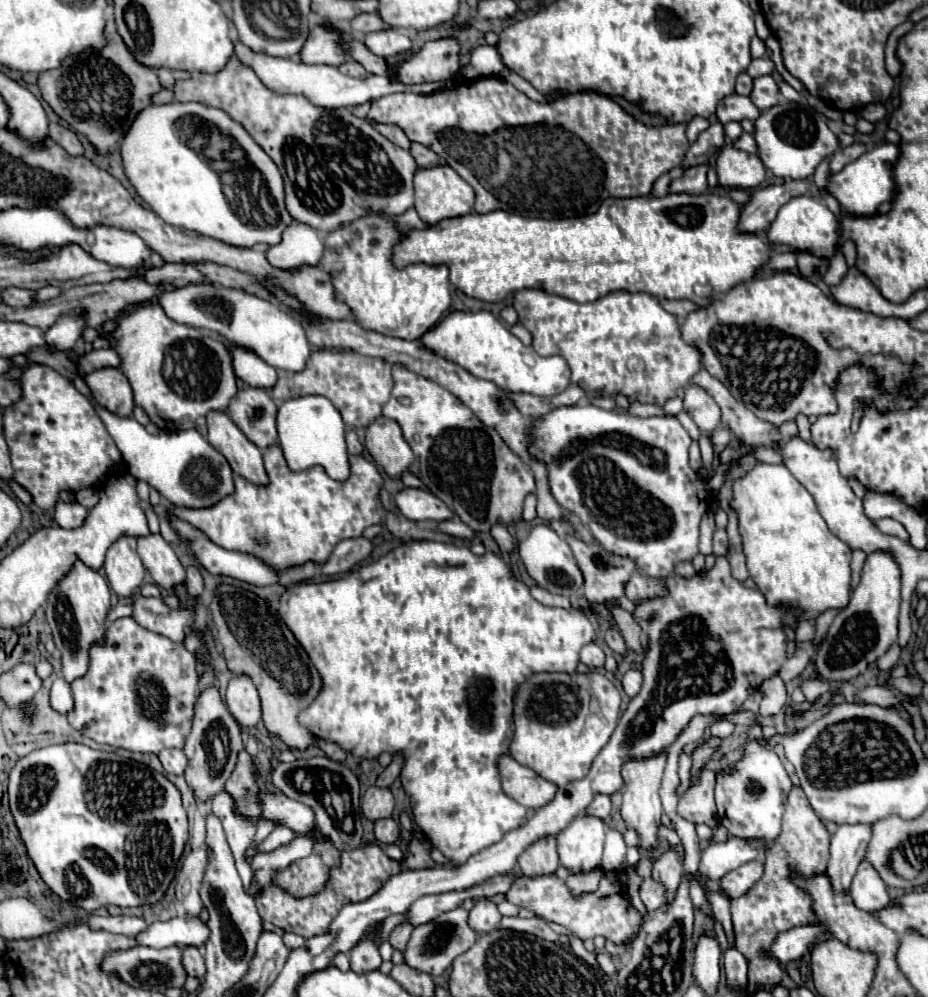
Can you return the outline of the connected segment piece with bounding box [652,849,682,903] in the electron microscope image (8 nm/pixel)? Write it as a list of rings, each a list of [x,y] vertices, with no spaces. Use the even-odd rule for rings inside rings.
[[[670,849],[668,853],[664,853],[652,869],[652,879],[660,881],[666,889],[666,903],[672,903],[676,897],[676,889],[682,881],[682,865],[676,857],[676,853]]]

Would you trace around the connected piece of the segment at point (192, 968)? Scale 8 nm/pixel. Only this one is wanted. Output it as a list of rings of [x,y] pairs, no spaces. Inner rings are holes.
[[[184,949],[184,969],[188,969],[190,977],[198,977],[200,981],[204,981],[206,965],[200,949]]]

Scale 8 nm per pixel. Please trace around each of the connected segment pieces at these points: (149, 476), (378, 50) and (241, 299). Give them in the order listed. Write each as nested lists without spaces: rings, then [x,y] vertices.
[[[98,405],[94,409],[122,453],[128,473],[146,481],[172,505],[200,509],[210,507],[232,493],[232,469],[226,457],[216,451],[196,429],[160,431],[158,435],[150,435],[134,417],[118,417]]]
[[[384,29],[384,31],[372,31],[364,35],[364,45],[378,57],[394,57],[400,53],[406,53],[412,47],[410,37],[406,37],[398,29]]]
[[[190,283],[186,287],[164,291],[160,305],[172,321],[218,333],[224,341],[256,353],[276,369],[300,371],[310,357],[304,325],[280,305],[242,289],[220,287],[214,283]]]

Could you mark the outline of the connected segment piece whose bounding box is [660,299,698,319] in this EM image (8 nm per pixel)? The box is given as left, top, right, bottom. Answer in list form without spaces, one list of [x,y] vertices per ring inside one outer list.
[[[662,299],[660,305],[662,305],[668,313],[672,313],[674,317],[678,317],[678,319],[684,319],[690,311],[698,309],[698,305],[692,305],[692,301],[668,301],[668,299]]]

